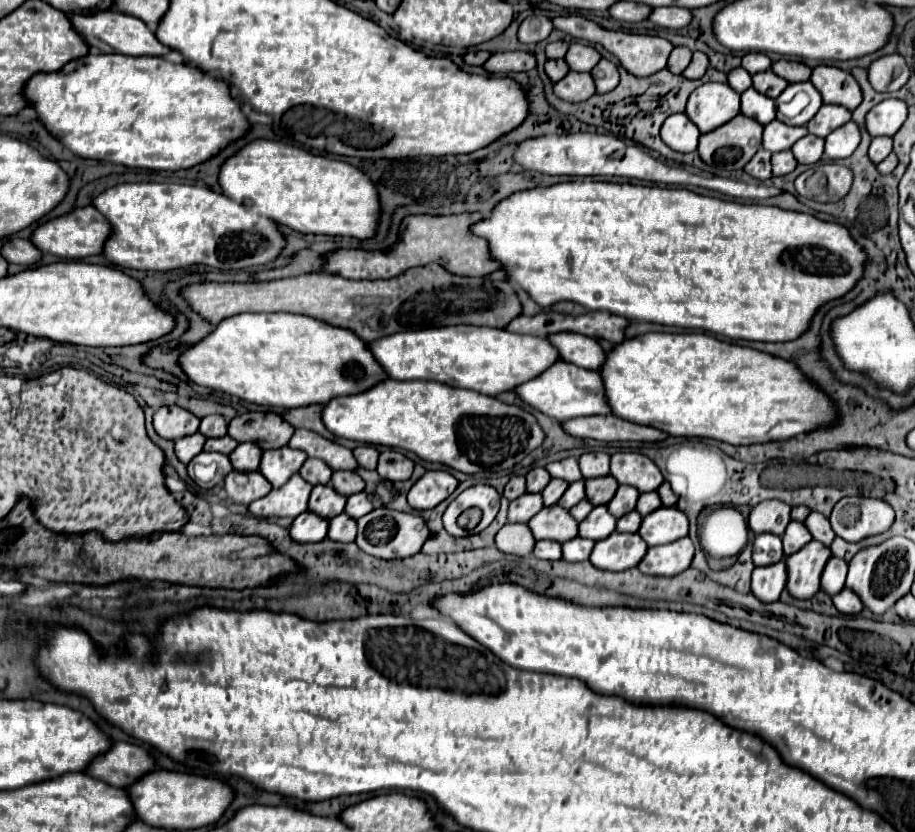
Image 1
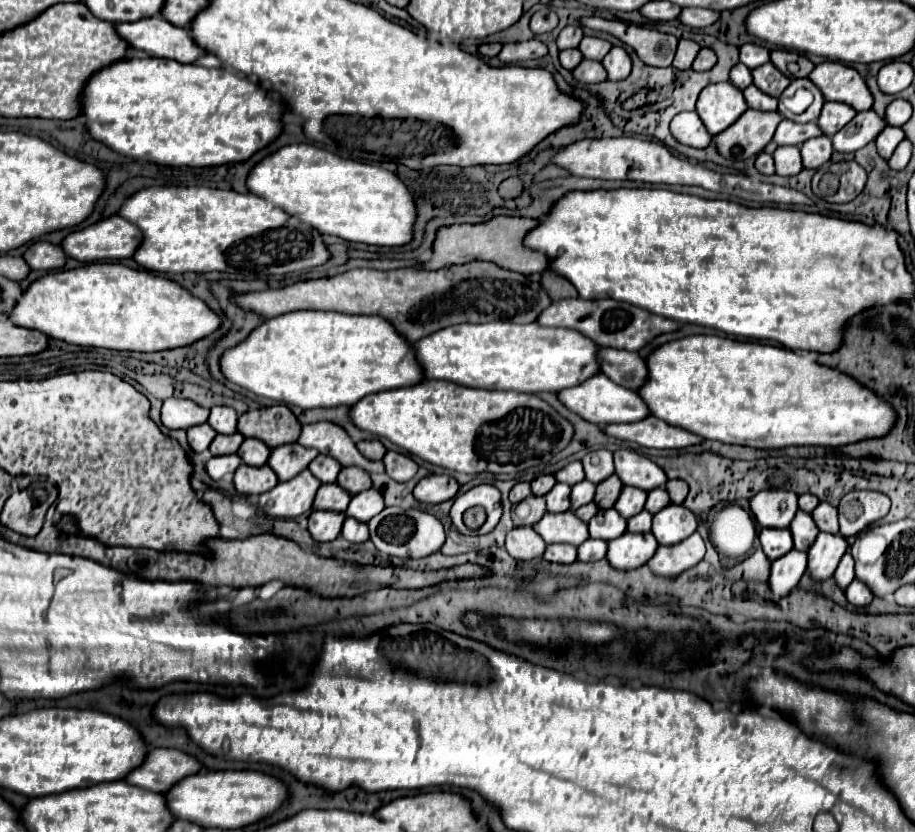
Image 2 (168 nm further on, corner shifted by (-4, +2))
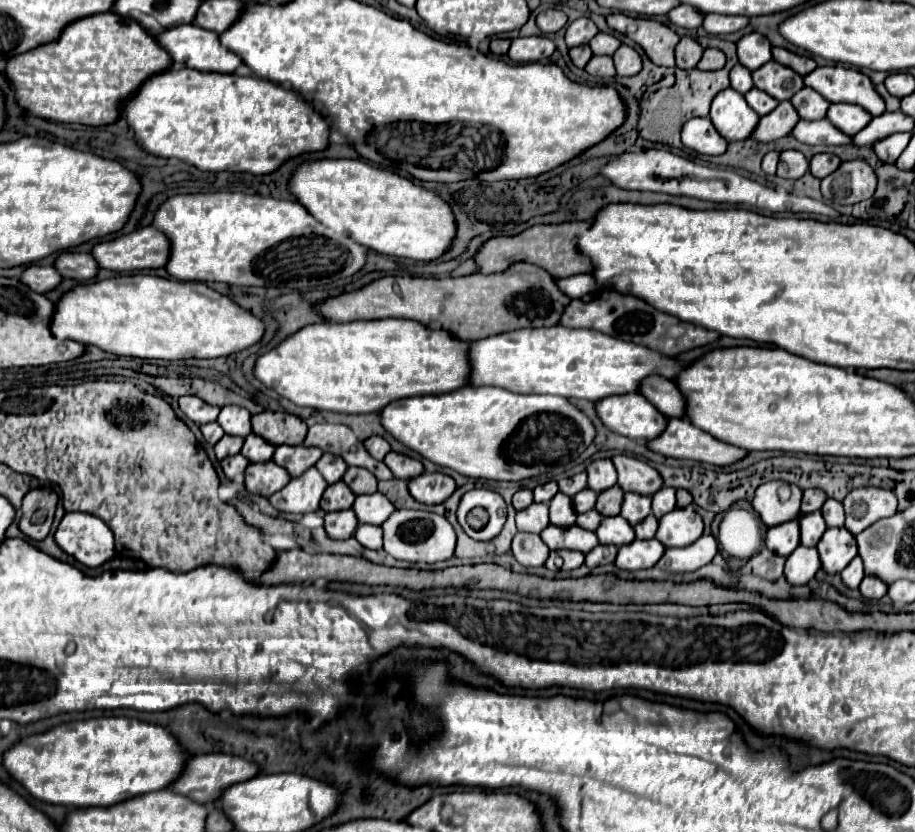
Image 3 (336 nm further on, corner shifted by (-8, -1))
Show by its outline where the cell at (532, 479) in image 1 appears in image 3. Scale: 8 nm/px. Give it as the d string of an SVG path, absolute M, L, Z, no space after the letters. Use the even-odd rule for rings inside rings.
M547 482L547 484L541 484L535 488L535 502L549 502L555 494L559 492L557 488L557 482Z

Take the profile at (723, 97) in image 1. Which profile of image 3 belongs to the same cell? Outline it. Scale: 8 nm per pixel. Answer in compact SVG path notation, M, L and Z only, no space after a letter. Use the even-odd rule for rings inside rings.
M727 88L719 92L719 96L715 96L709 118L719 134L723 138L729 138L729 142L747 140L759 124L755 110L749 108L743 94L735 92L733 88Z

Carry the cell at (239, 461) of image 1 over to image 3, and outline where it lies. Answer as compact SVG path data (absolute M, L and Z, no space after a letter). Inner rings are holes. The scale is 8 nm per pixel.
M249 434L245 438L241 454L245 458L249 458L251 462L269 462L273 458L273 450L275 450L275 446L269 444L269 442L265 442L261 436Z

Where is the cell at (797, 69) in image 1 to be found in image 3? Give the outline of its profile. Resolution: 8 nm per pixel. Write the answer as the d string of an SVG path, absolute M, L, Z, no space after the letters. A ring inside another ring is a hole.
M773 48L773 58L779 64L783 64L783 66L795 70L795 72L799 72L801 76L805 76L805 74L809 74L809 72L813 72L817 68L817 62L813 58L793 54L793 52L785 50L785 48Z

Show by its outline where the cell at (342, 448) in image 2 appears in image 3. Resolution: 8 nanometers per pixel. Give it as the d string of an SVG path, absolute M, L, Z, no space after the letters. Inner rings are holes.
M313 424L307 432L305 446L317 446L323 452L331 452L335 456L341 456L349 466L361 466L375 474L377 480L391 480L393 474L385 466L385 462L379 462L369 456L363 442L357 440L351 428L343 424Z

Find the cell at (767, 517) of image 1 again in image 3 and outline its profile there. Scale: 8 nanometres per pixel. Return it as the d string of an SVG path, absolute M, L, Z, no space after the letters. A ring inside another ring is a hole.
M781 480L765 482L757 488L753 508L761 516L761 520L771 528L783 522L789 522L791 518L799 516L799 504L801 504L801 488L791 486L791 498L787 502L781 502L777 496L777 488L781 486Z

